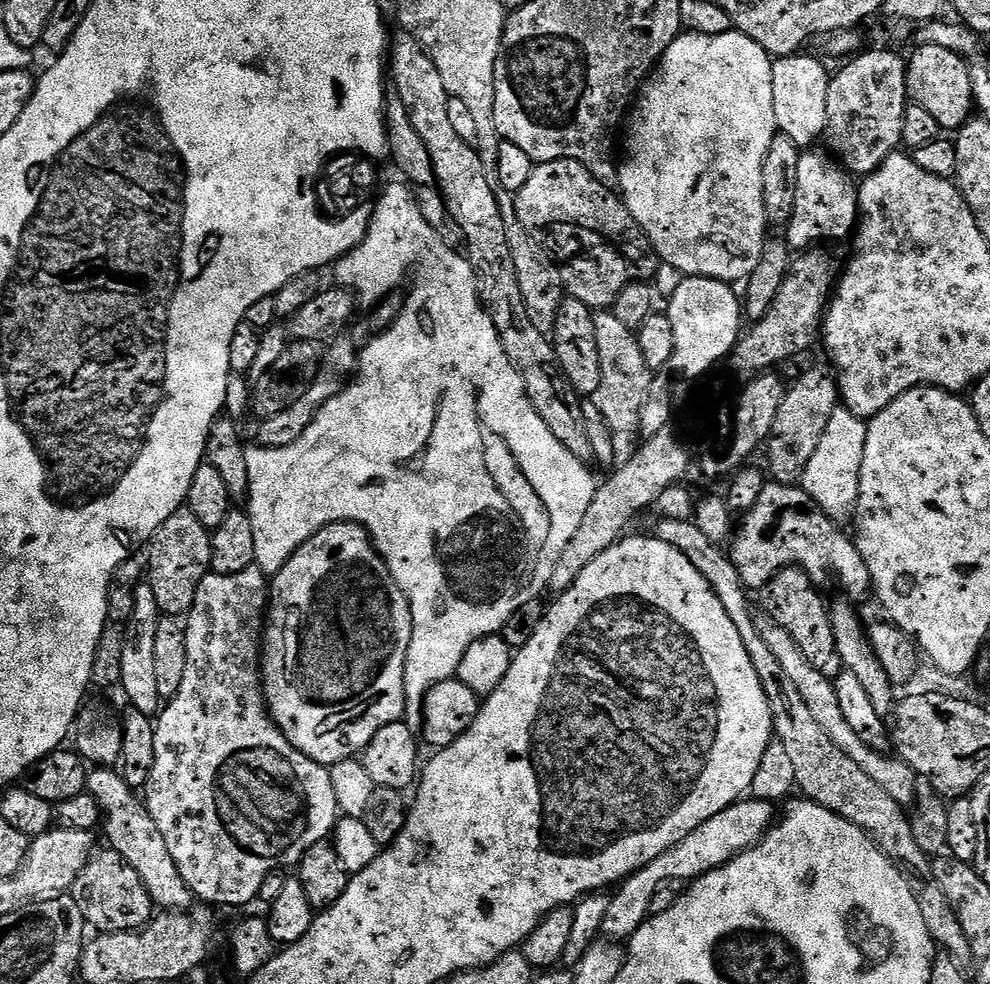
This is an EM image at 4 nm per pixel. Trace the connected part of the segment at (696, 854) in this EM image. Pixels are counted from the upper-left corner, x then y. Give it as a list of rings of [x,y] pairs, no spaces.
[[[741,798],[726,810],[714,814],[710,822],[702,822],[698,830],[686,834],[682,842],[678,842],[673,848],[654,858],[654,862],[635,872],[615,889],[616,897],[613,895],[608,901],[609,908],[603,933],[616,940],[630,938],[648,919],[650,915],[648,907],[658,886],[662,886],[667,880],[685,882],[697,880],[699,876],[718,870],[723,864],[729,864],[735,856],[754,847],[774,823],[772,808],[773,805],[766,800]]]

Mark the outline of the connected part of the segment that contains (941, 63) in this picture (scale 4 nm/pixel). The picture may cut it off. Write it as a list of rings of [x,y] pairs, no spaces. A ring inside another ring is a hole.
[[[926,44],[915,49],[917,52],[910,56],[908,60],[908,91],[911,99],[917,105],[925,107],[939,122],[941,129],[959,130],[973,119],[974,101],[973,101],[973,73],[968,73],[969,61],[957,52],[938,46],[937,44]]]

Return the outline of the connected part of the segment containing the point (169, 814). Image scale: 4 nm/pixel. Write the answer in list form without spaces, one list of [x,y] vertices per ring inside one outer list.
[[[250,567],[242,570],[238,574],[230,574],[229,576],[221,576],[219,574],[209,574],[202,578],[202,582],[196,591],[196,597],[192,603],[192,607],[186,616],[186,627],[184,633],[186,634],[186,674],[182,678],[182,686],[178,686],[176,695],[171,697],[163,705],[162,711],[159,713],[158,719],[155,721],[156,733],[154,734],[154,770],[150,774],[146,785],[146,803],[149,812],[151,812],[154,820],[158,824],[158,828],[165,836],[166,845],[170,848],[177,866],[180,868],[180,875],[183,876],[185,882],[191,888],[192,892],[197,897],[208,896],[208,900],[212,904],[248,904],[253,899],[254,901],[259,897],[262,890],[262,884],[266,880],[266,876],[270,874],[275,868],[283,868],[285,866],[299,865],[300,860],[306,854],[306,850],[310,850],[310,846],[314,846],[319,840],[328,840],[333,835],[336,823],[338,821],[338,805],[336,802],[336,784],[332,781],[331,771],[325,765],[318,763],[316,760],[311,760],[306,754],[299,752],[287,736],[280,731],[275,720],[272,719],[271,711],[266,703],[264,695],[264,686],[262,683],[262,637],[266,627],[266,613],[270,603],[270,580],[262,569],[258,567]]]

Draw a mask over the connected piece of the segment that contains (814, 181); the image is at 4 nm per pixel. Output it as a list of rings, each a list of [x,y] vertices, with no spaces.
[[[820,144],[803,149],[798,160],[794,214],[784,233],[789,251],[799,254],[828,238],[848,237],[859,221],[859,187],[855,177],[831,151]]]

